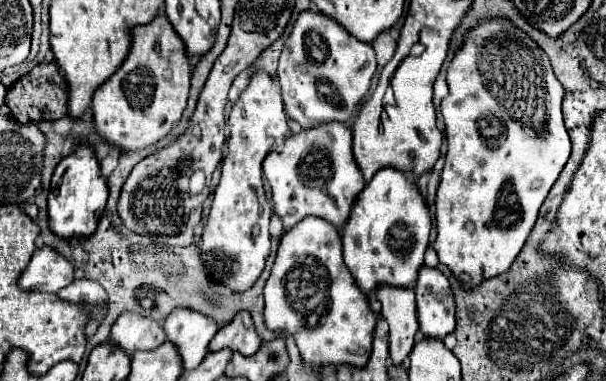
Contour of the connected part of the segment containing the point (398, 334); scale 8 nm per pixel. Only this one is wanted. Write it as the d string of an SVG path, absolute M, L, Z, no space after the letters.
M379 285L377 299L381 301L381 315L389 323L389 355L395 365L403 363L415 343L419 329L415 315L415 293L411 287Z

